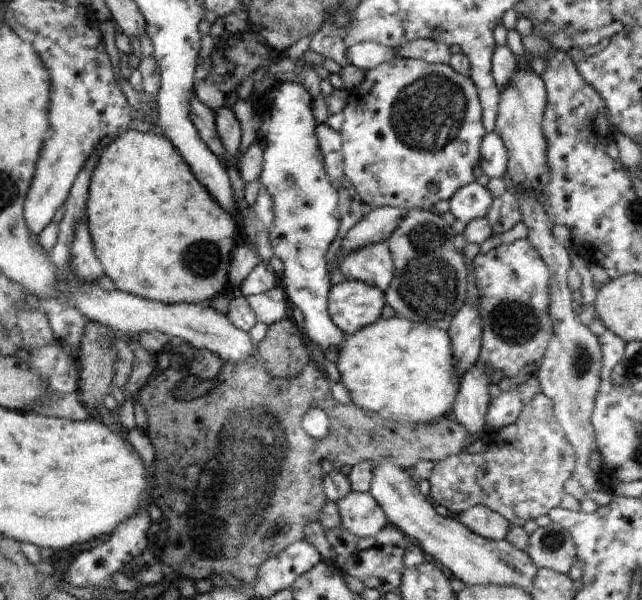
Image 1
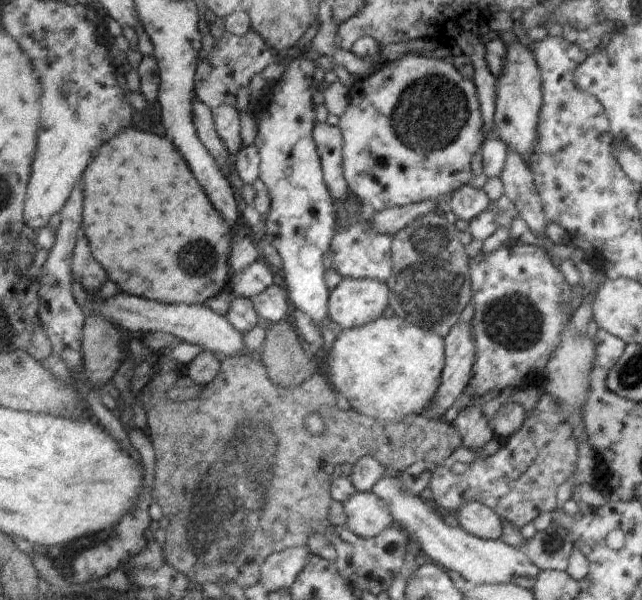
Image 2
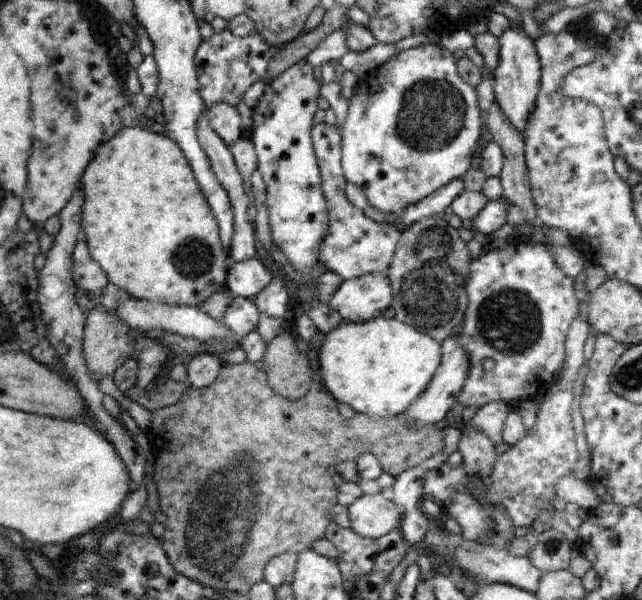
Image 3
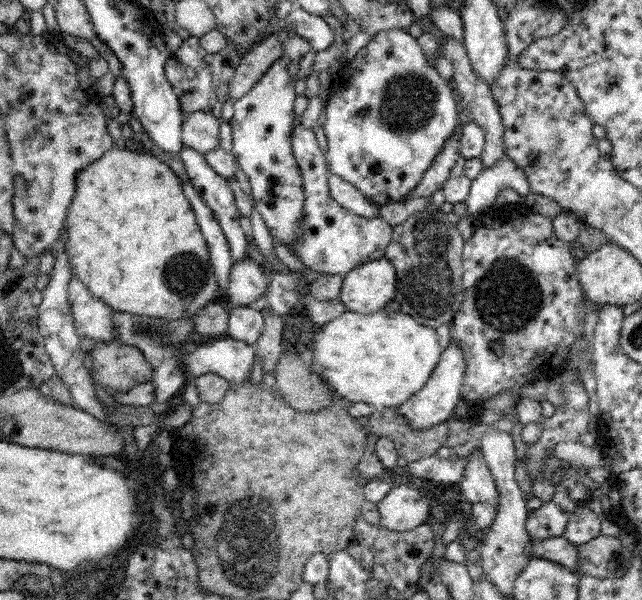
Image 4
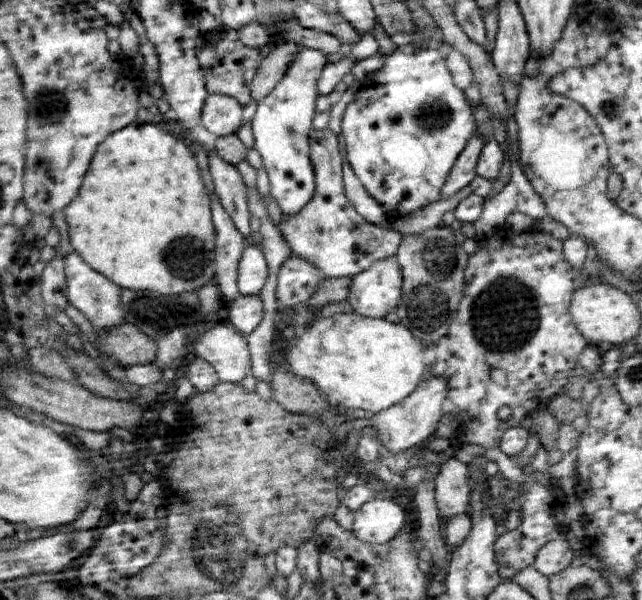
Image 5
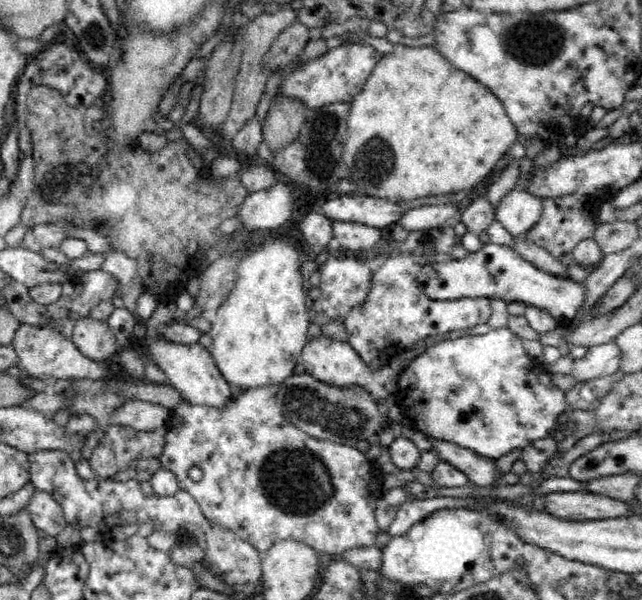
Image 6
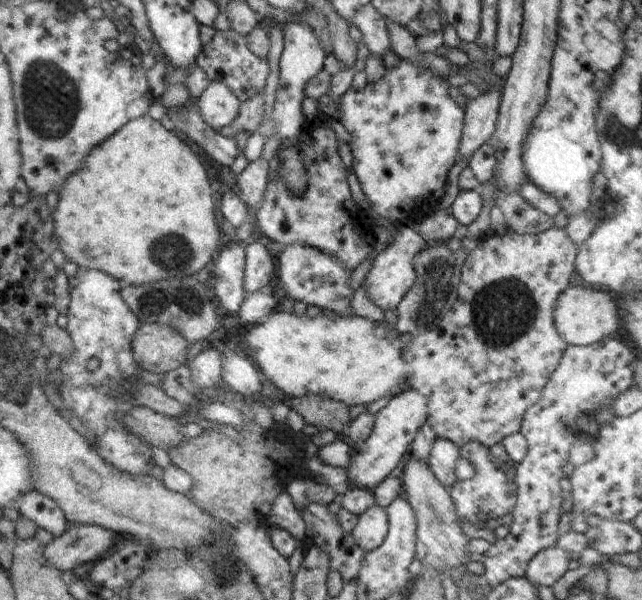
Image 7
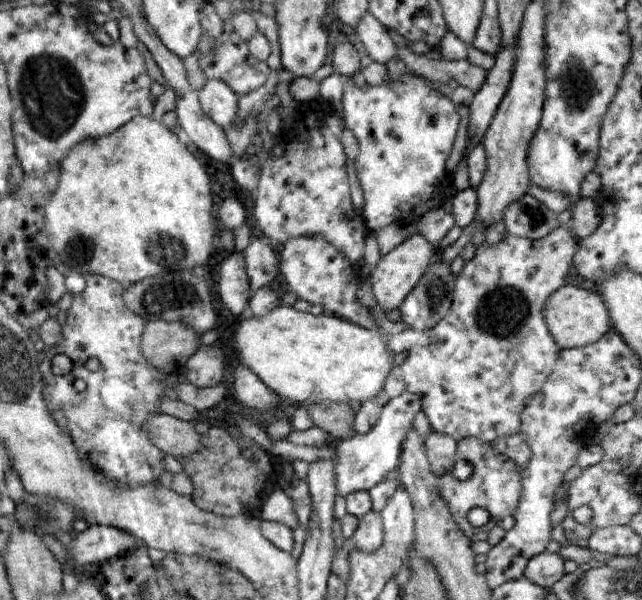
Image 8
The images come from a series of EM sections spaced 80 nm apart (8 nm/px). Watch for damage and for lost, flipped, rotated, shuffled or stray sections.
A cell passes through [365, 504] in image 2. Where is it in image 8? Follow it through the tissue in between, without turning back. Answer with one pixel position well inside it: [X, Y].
[370, 535]

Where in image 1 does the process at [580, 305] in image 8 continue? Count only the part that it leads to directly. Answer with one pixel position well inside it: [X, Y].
[634, 308]

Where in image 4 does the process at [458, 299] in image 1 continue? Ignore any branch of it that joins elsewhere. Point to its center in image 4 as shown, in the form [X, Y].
[426, 251]

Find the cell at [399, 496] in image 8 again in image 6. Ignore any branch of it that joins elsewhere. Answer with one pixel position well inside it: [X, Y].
[41, 351]

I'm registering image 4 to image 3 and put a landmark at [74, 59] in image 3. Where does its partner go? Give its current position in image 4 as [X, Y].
[46, 91]

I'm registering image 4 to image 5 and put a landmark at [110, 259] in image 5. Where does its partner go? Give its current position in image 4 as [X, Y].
[107, 285]

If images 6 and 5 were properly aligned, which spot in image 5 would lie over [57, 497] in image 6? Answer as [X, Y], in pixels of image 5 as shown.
[535, 550]

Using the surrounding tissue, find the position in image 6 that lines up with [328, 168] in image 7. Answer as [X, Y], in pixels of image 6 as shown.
[452, 316]

